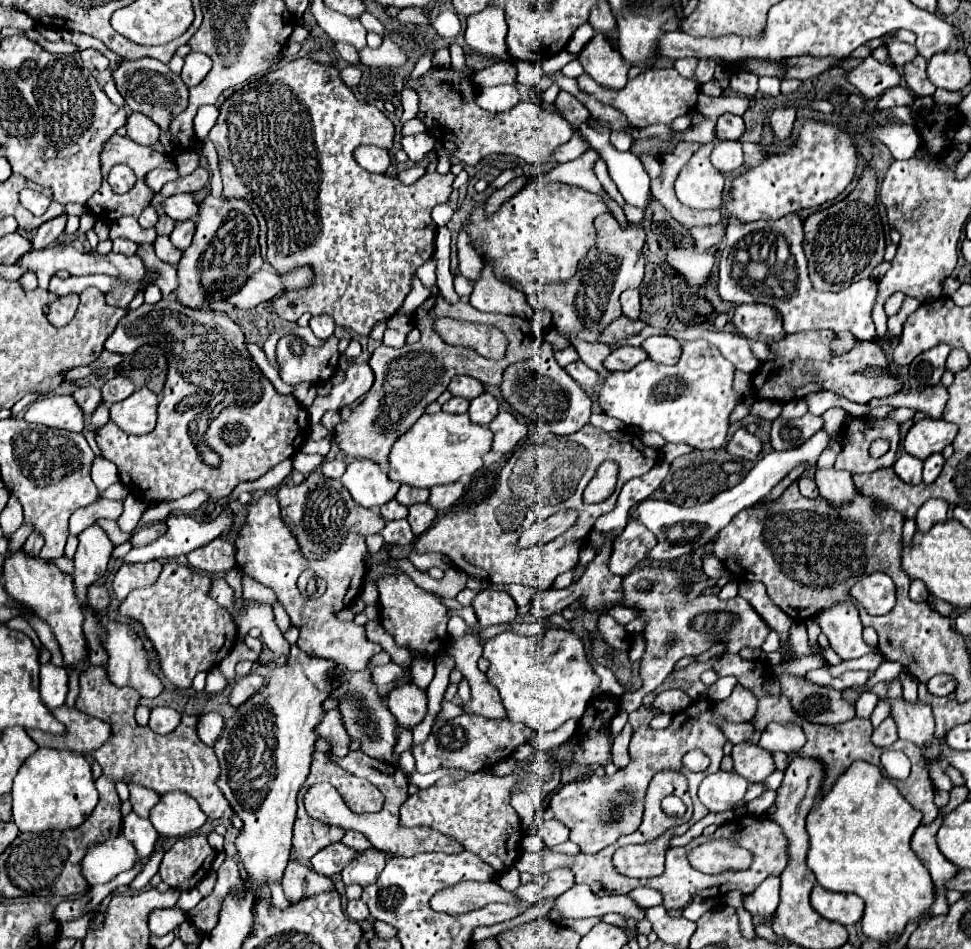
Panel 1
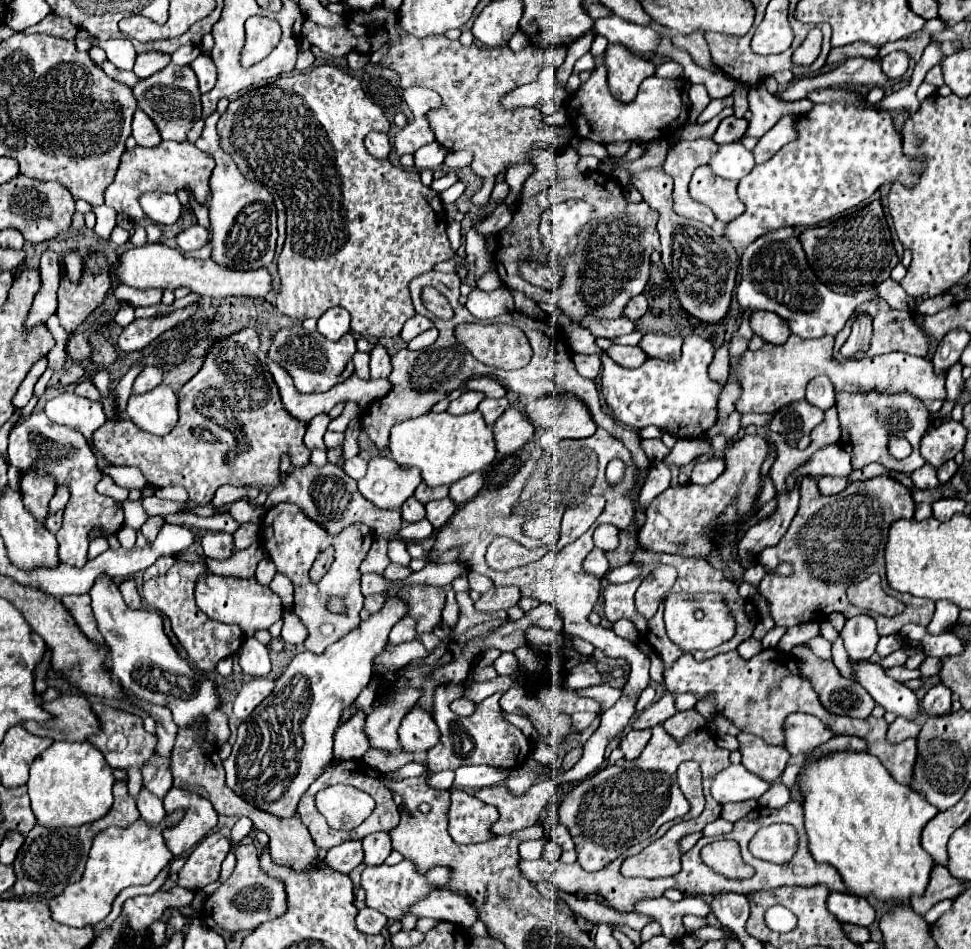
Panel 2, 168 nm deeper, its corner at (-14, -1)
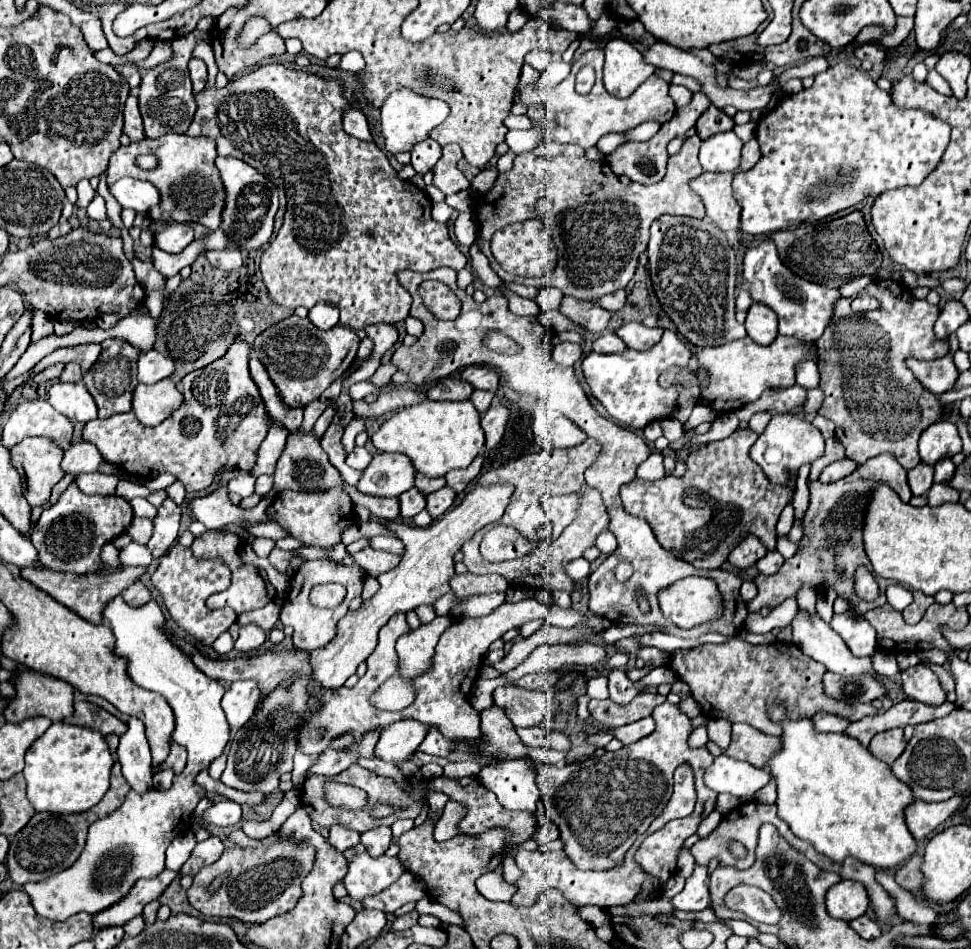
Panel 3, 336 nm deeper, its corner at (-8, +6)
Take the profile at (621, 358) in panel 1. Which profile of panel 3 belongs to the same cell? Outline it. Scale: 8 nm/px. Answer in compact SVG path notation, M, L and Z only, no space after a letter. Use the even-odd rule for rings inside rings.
M601 334L591 344L593 352L603 352L603 354L615 354L615 352L621 352L625 348L627 346L621 342L621 338L617 338L617 334Z

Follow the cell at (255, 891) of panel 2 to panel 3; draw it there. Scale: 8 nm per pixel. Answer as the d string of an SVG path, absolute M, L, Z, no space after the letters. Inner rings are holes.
M281 840L265 846L265 850L235 846L233 850L225 850L213 866L205 866L193 876L193 884L187 888L187 898L189 904L207 918L237 918L249 924L263 924L273 916L289 912L297 904L301 898L301 878L313 870L313 862L315 850L309 842ZM227 870L231 870L231 876L223 882L217 894L209 896L205 892L207 884Z

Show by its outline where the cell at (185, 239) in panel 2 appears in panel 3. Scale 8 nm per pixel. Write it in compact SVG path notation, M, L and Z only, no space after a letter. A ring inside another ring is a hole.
M167 224L155 234L155 246L169 254L179 254L193 242L193 230L187 224Z

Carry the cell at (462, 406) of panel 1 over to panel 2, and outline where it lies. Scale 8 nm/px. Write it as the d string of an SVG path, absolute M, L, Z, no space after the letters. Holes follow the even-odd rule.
M463 391L463 395L457 399L457 401L451 401L449 405L449 413L451 415L463 415L463 413L471 413L477 409L477 405L485 399L483 393L477 393L477 391Z

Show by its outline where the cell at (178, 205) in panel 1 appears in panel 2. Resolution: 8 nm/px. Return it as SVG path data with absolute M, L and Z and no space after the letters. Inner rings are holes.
M145 193L139 199L145 215L161 225L171 225L179 219L181 215L181 203L177 195L167 195L167 193Z

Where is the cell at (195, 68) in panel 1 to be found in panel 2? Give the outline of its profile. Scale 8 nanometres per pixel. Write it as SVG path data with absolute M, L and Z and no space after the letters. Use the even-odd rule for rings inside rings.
M201 53L201 55L191 63L191 69L195 71L195 75L197 75L197 79L199 79L199 91L201 91L201 93L207 93L209 89L215 87L217 73L215 73L215 63L211 61L211 55Z

